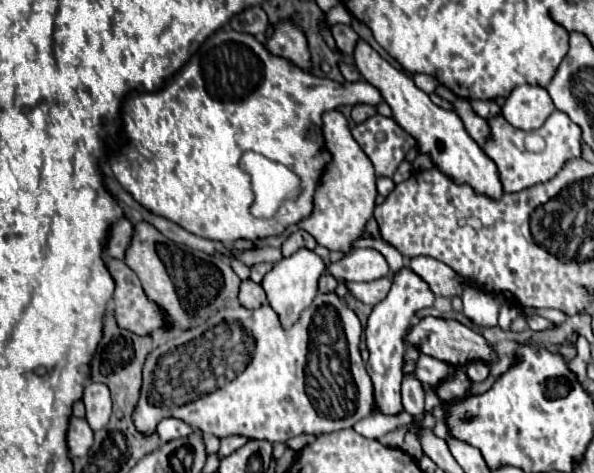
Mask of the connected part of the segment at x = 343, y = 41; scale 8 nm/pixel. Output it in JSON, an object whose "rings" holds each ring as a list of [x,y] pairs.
{"rings":[[[334,25],[332,27],[332,37],[336,41],[336,47],[344,53],[344,55],[352,55],[354,45],[358,41],[358,35],[354,33],[354,29],[350,25]]]}

